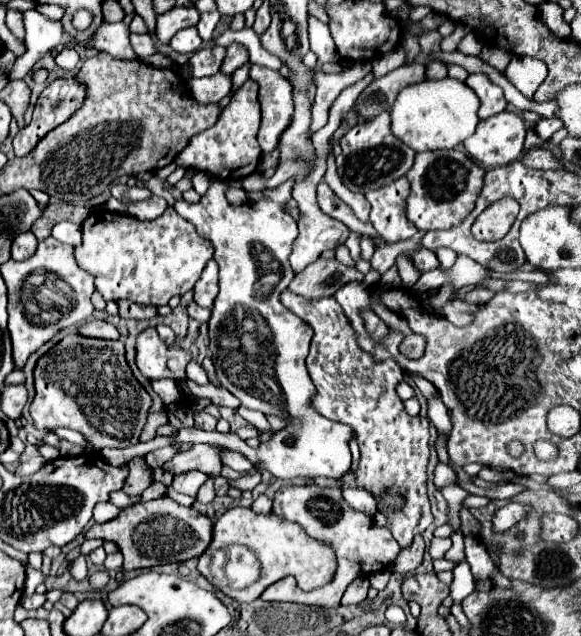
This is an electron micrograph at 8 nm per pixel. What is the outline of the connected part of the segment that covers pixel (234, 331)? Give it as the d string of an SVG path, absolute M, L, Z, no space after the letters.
M217 179L199 203L175 203L177 213L191 221L199 235L207 237L215 245L215 261L219 263L219 293L215 301L231 301L227 307L215 307L213 303L209 319L211 358L206 357L203 366L211 384L229 389L245 407L257 409L267 417L279 415L293 421L258 449L249 447L237 433L223 435L219 431L207 432L189 427L181 429L173 437L155 437L147 443L137 443L135 447L101 451L101 457L107 459L107 463L119 465L127 463L135 455L147 455L149 451L171 443L207 443L241 452L253 463L254 475L228 481L230 487L241 491L252 491L261 482L259 471L269 471L277 479L339 479L351 467L351 451L347 443L351 427L323 419L323 415L311 407L315 387L305 369L311 329L279 303L281 291L285 291L295 277L289 267L289 255L293 251L293 241L297 239L297 223L281 211L281 205L291 199L293 179L285 181L277 189L262 190L264 198L257 203L231 205L225 197L225 189L227 183Z

